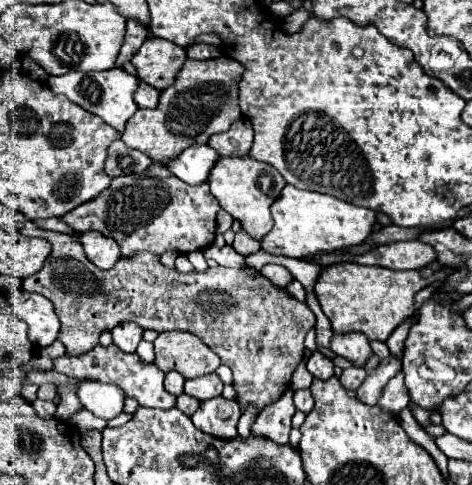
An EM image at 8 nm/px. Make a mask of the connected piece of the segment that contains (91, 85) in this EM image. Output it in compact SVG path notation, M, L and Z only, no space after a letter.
M112 67L108 71L94 71L94 73L82 73L82 71L70 71L66 75L48 77L48 87L54 93L66 95L70 101L80 105L82 109L102 117L108 125L116 127L118 131L124 131L124 125L128 117L138 109L134 101L134 89L138 89L138 75L130 75L124 69Z

